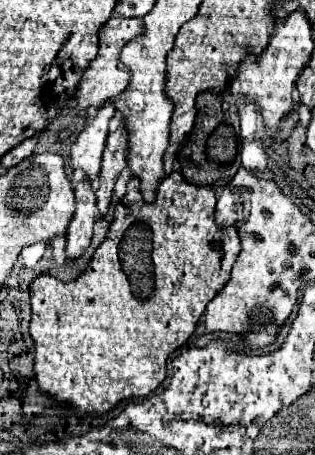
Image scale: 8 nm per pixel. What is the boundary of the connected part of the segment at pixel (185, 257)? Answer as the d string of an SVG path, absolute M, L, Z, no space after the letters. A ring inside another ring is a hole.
M179 173L165 175L165 179L159 181L159 187L155 191L155 201L147 203L141 195L139 179L131 177L127 181L125 197L115 205L115 217L113 217L113 223L107 231L107 237L97 247L95 255L87 263L85 271L77 279L67 281L67 283L51 277L49 273L43 273L43 275L35 277L35 281L31 283L33 313L31 313L29 331L31 331L31 337L35 341L35 379L37 379L41 391L45 391L47 395L53 395L57 401L71 403L79 411L79 415L85 415L85 413L105 413L105 411L113 409L123 399L145 397L147 393L155 391L159 387L159 383L165 379L167 357L191 337L191 333L195 331L195 325L197 325L199 317L203 315L207 303L227 283L231 267L233 267L233 263L239 255L239 233L235 231L235 227L219 227L215 223L215 203L217 203L217 197L215 197L213 189L191 185Z

